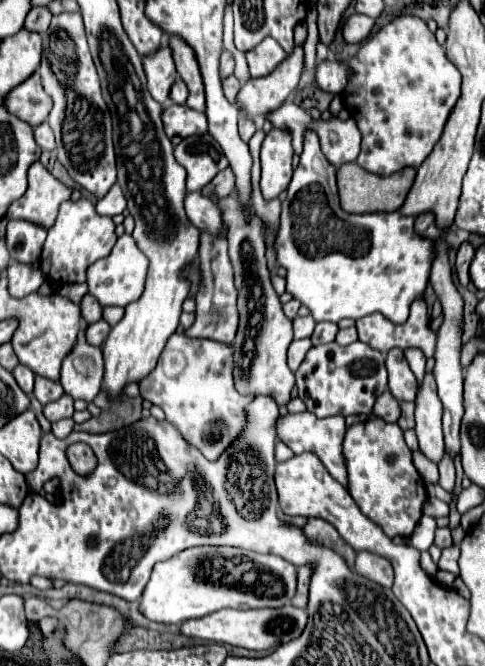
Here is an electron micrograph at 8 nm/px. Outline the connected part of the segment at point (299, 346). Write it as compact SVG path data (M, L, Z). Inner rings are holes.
M305 338L305 340L293 340L293 342L291 342L291 346L289 346L289 368L291 368L293 372L299 368L299 364L303 362L303 358L305 358L305 354L309 352L311 346L313 346L313 344L311 344L309 338Z

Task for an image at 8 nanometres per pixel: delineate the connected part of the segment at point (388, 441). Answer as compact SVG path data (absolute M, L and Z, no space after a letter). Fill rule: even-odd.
M379 418L353 424L345 434L343 458L347 466L349 494L353 496L361 512L381 526L385 536L409 538L421 518L421 508L427 498L427 490L411 462L411 452L405 446L401 428ZM387 456L395 458L393 466L387 464Z

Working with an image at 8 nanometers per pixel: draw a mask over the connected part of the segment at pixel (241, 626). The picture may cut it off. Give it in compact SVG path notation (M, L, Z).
M287 604L277 610L221 610L203 616L201 620L187 620L181 626L181 630L185 636L203 638L209 642L231 644L247 650L273 650L283 642L291 642L299 638L305 626L307 626L307 612Z

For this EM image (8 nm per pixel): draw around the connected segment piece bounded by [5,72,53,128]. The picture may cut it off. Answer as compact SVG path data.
M35 72L29 80L25 80L25 84L19 84L17 88L13 88L13 92L9 92L9 96L5 98L5 106L9 108L9 112L37 128L47 120L53 108L53 98L45 94L39 74Z

